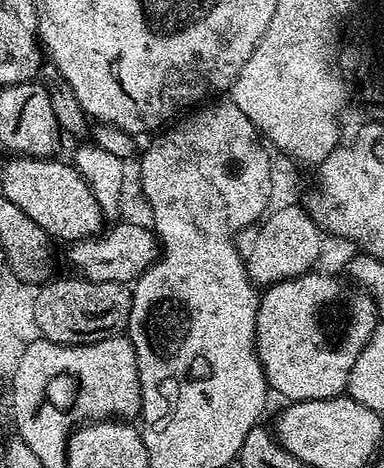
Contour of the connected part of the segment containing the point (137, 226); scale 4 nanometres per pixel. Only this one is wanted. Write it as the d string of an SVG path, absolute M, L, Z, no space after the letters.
M116 223L93 235L91 239L79 239L67 248L68 259L79 274L99 283L135 284L158 258L158 239L151 226L140 223Z

